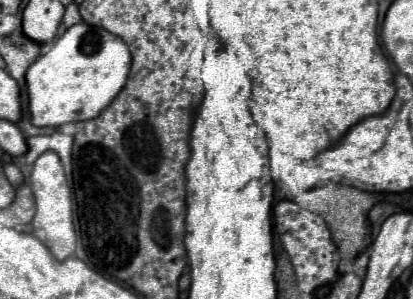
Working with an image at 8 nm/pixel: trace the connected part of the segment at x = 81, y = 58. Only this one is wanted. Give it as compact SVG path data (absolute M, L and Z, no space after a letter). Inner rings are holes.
M86 23L72 25L62 37L58 37L46 55L40 55L26 73L28 109L32 125L58 127L64 123L76 123L94 119L100 111L118 95L124 87L130 71L130 51L122 39L108 33L102 27L90 27Z

